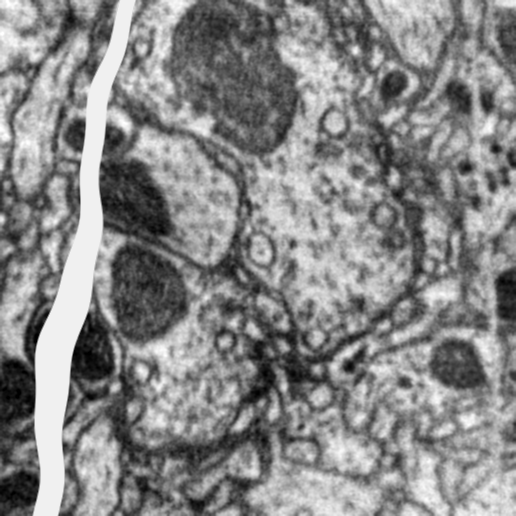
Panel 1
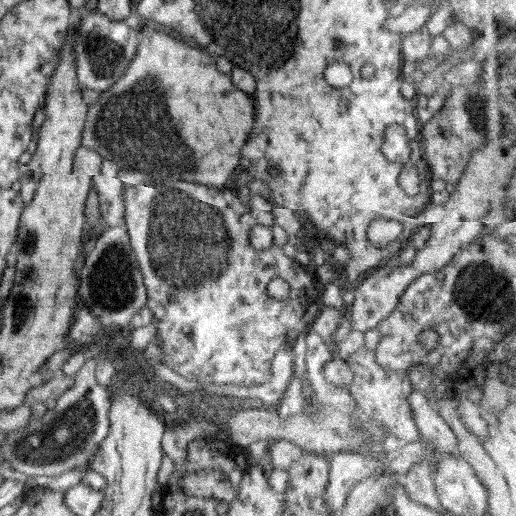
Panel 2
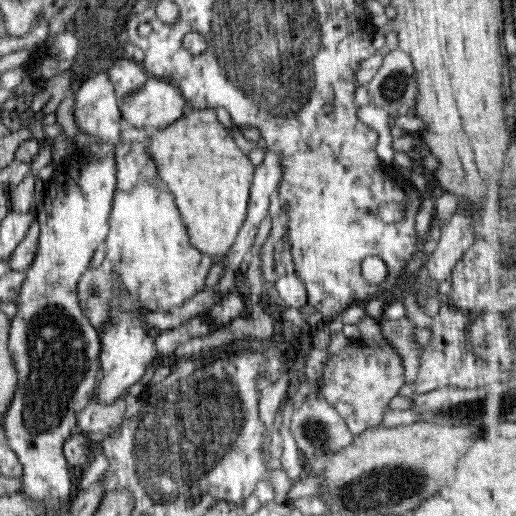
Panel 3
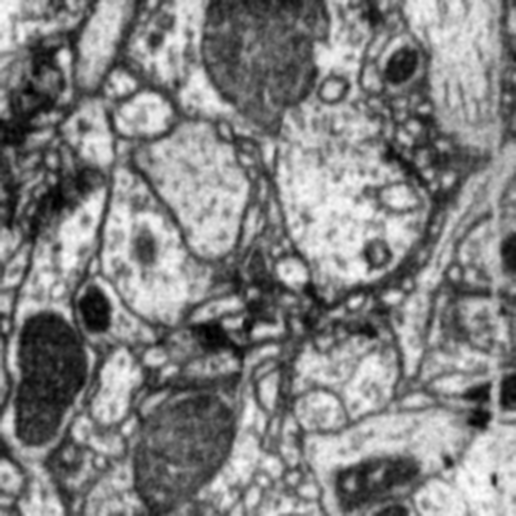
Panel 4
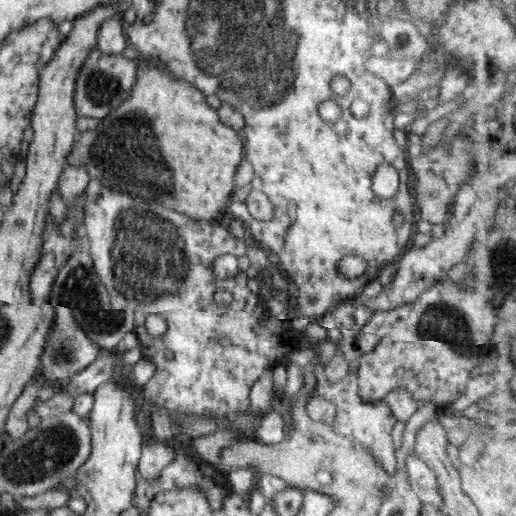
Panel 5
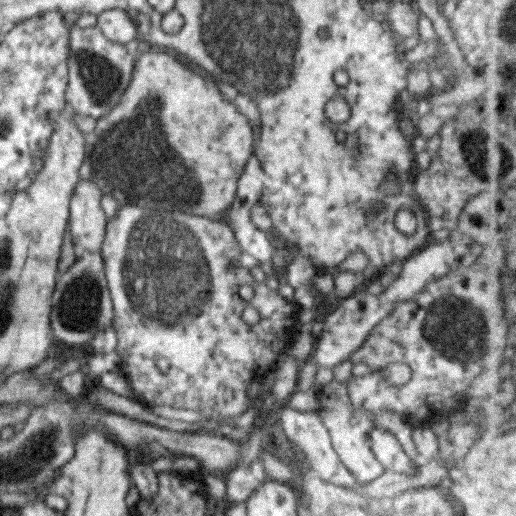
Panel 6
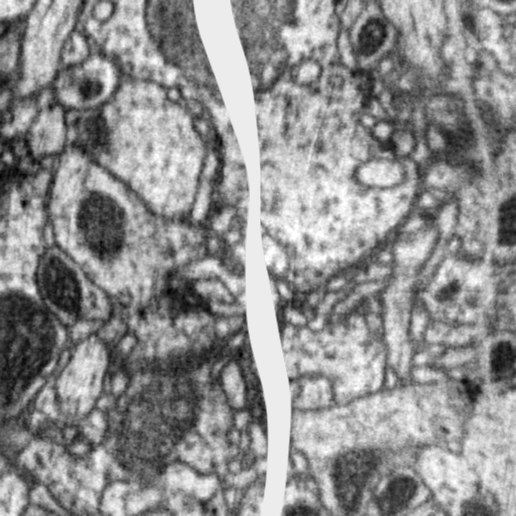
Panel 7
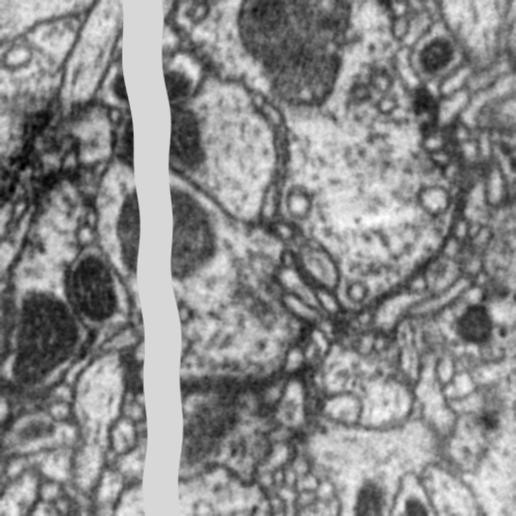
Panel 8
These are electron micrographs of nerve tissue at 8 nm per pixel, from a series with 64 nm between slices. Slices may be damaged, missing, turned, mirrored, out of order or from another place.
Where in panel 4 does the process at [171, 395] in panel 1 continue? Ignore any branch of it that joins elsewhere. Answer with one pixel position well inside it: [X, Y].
[142, 253]

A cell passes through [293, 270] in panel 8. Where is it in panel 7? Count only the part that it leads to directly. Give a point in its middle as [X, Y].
[210, 266]

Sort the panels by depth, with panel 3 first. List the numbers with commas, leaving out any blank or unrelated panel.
3, 4, 7, 8, 1, 5, 2, 6

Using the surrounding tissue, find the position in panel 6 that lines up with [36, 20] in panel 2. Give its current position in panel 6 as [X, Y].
[40, 44]

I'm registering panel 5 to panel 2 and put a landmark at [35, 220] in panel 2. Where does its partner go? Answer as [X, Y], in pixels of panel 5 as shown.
[0, 240]

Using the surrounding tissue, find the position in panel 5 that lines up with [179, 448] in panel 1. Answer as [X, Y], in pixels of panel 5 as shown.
[201, 406]

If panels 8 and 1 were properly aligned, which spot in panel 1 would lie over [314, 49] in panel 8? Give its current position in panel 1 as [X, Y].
[267, 98]

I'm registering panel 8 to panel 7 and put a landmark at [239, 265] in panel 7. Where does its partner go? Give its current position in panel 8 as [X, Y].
[310, 279]

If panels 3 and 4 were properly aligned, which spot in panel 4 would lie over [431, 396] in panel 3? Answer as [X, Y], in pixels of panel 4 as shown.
[434, 382]

